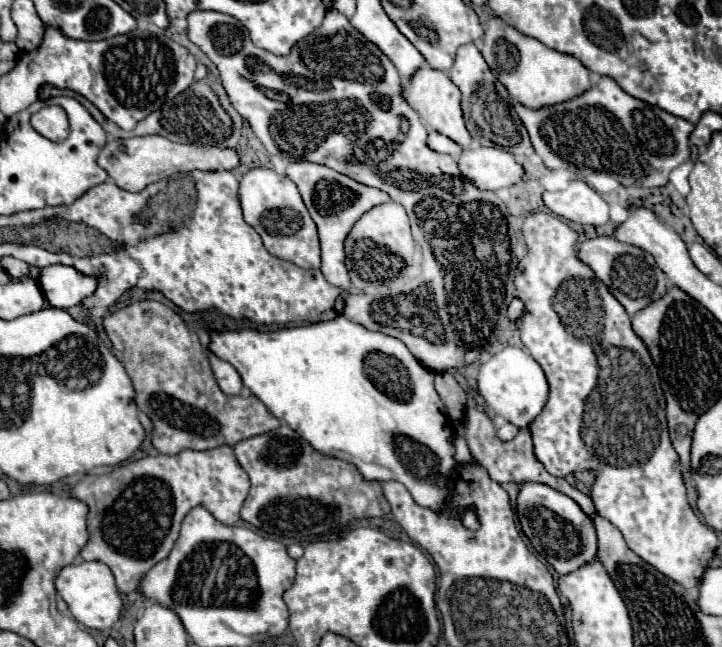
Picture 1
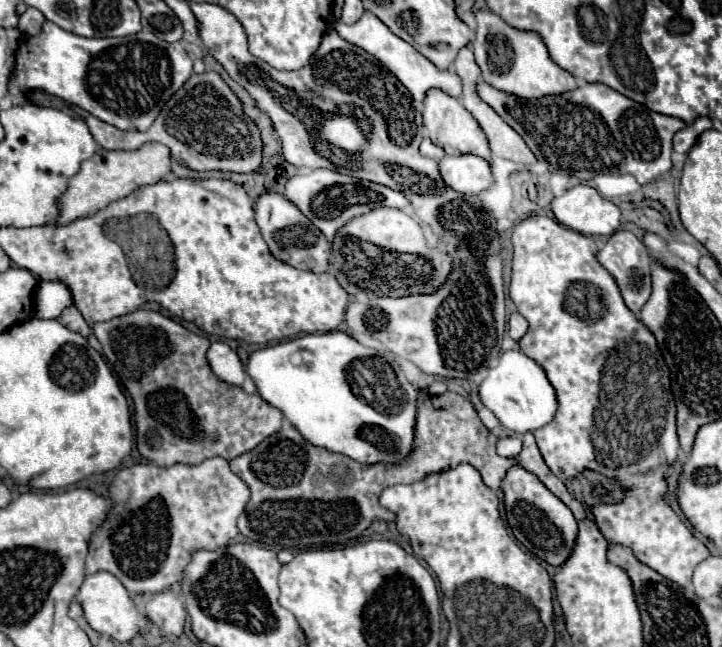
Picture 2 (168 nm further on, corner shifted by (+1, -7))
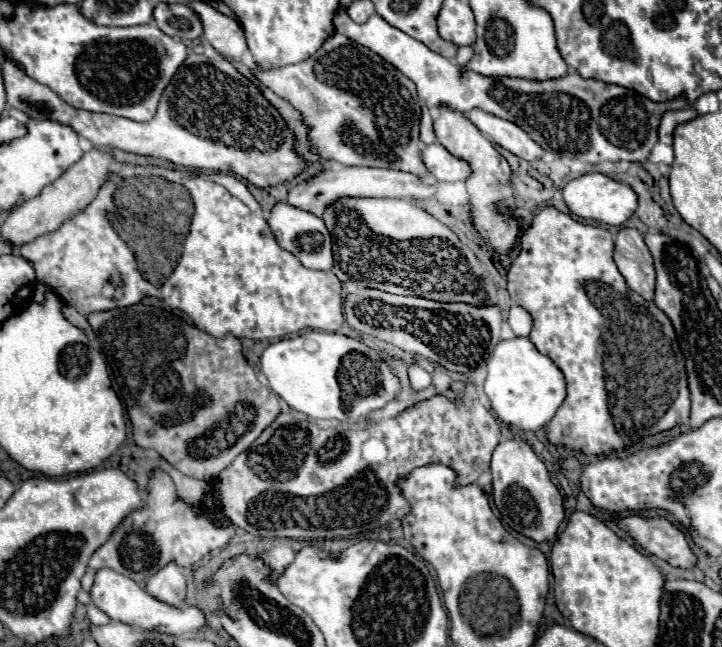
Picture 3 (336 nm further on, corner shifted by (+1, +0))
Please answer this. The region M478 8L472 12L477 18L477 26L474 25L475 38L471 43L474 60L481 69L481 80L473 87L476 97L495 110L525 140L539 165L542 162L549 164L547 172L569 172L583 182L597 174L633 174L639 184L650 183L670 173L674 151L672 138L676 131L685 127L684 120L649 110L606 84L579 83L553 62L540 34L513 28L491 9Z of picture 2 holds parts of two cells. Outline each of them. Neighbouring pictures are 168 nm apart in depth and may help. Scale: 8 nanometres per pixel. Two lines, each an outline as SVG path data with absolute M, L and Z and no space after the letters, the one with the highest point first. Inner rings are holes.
M482 7L483 10L478 10L478 8L472 12L472 16L475 14L477 18L477 26L474 25L475 38L471 47L474 60L481 69L482 81L520 99L554 96L578 87L579 82L575 77L550 58L548 48L540 34L513 28L491 9Z
M482 80L476 82L473 89L480 101L495 110L525 140L539 165L542 162L549 164L547 172L569 172L575 174L575 179L583 182L591 180L597 174L633 174L639 184L647 184L655 181L655 178L667 176L673 167L672 138L676 131L686 125L680 118L649 110L645 105L638 104L601 83L583 82L575 90L532 99L520 99L514 94L497 90Z

